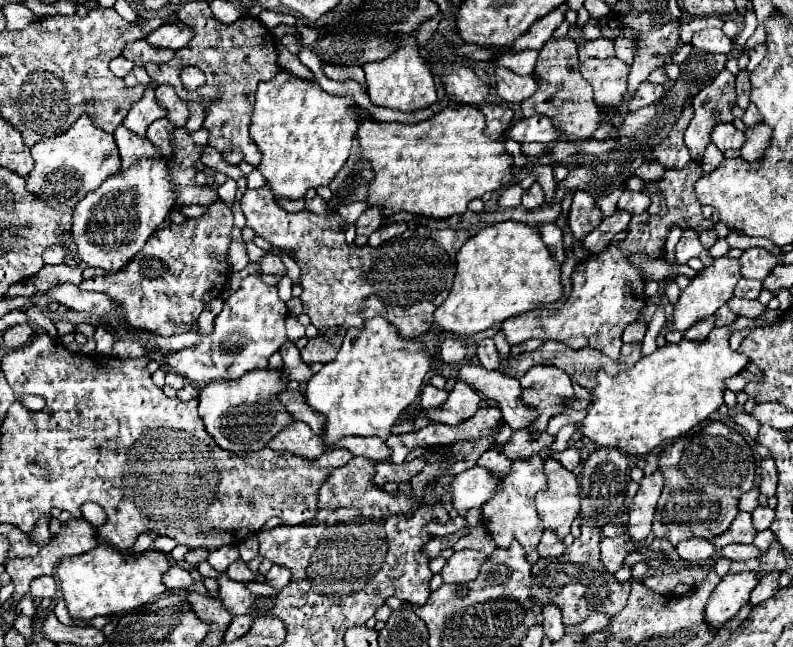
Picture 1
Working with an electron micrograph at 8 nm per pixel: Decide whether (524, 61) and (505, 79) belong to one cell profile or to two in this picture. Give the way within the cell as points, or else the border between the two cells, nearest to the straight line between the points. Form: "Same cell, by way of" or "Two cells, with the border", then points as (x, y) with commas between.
Two cells, with the border (494, 66), (507, 67), (508, 69), (511, 69), (514, 73), (517, 73), (518, 75), (524, 76), (532, 74)

